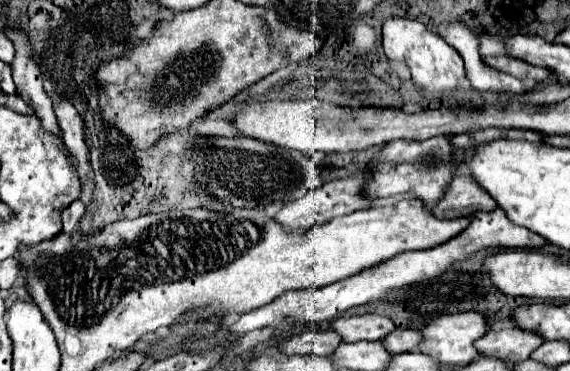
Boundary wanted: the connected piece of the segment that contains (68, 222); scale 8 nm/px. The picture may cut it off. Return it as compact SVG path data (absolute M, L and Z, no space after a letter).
M74 200L74 204L70 204L70 206L62 212L64 232L76 232L76 224L82 220L84 212L86 212L86 206L82 204L82 200Z

